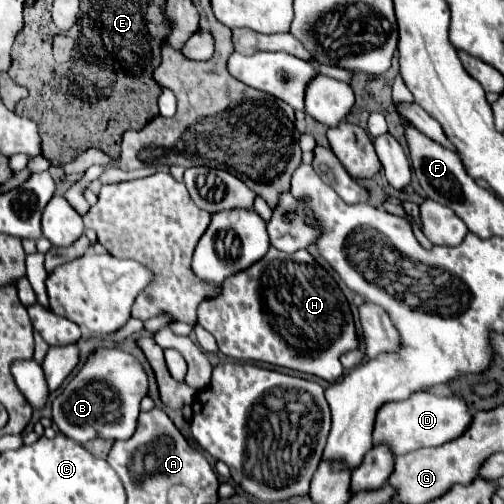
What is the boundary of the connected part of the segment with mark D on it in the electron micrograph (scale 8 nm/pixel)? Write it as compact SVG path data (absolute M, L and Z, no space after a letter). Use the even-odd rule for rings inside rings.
M418 391L402 403L386 403L378 409L378 419L374 423L372 441L374 445L388 445L394 455L404 455L420 447L438 447L446 441L460 437L470 425L470 413L462 399L458 397L438 397L434 393Z

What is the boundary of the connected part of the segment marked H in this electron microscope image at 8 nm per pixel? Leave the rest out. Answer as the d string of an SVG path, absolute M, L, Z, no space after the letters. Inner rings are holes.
M270 247L266 257L262 257L258 263L250 265L238 275L230 275L230 279L226 279L222 285L220 297L204 301L198 307L198 323L214 335L218 349L226 357L236 361L262 361L296 369L316 375L328 383L338 381L344 373L340 355L358 349L360 345L346 297L342 295L334 277L306 249L296 251L294 255L286 255L276 247Z

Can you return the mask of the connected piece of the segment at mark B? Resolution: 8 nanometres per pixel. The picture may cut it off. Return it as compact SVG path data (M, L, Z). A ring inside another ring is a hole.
M98 349L82 371L52 401L56 427L78 443L100 439L130 439L136 429L140 401L148 393L148 377L142 365L122 349Z

